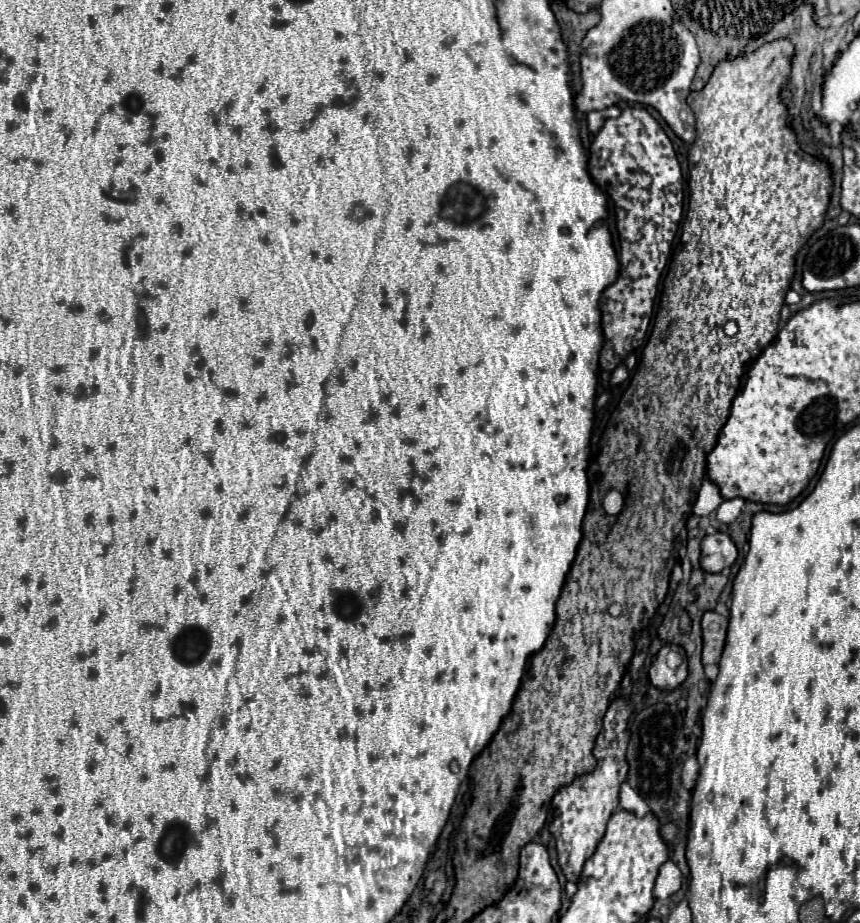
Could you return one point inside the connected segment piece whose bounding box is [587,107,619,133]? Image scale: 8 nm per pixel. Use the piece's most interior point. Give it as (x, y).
(595, 119)

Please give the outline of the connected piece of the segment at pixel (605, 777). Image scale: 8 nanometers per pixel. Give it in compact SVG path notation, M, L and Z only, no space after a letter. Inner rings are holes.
M615 699L605 717L603 717L603 727L601 733L595 741L595 757L597 757L597 767L587 773L577 777L571 785L563 787L551 803L551 833L557 841L557 853L559 853L559 865L567 877L567 881L577 883L583 871L585 861L593 855L597 843L601 841L605 833L605 825L613 811L619 805L619 787L627 777L627 763L621 761L619 757L625 757L627 741L629 741L629 731L627 731L627 721L631 715L631 705L625 699Z

